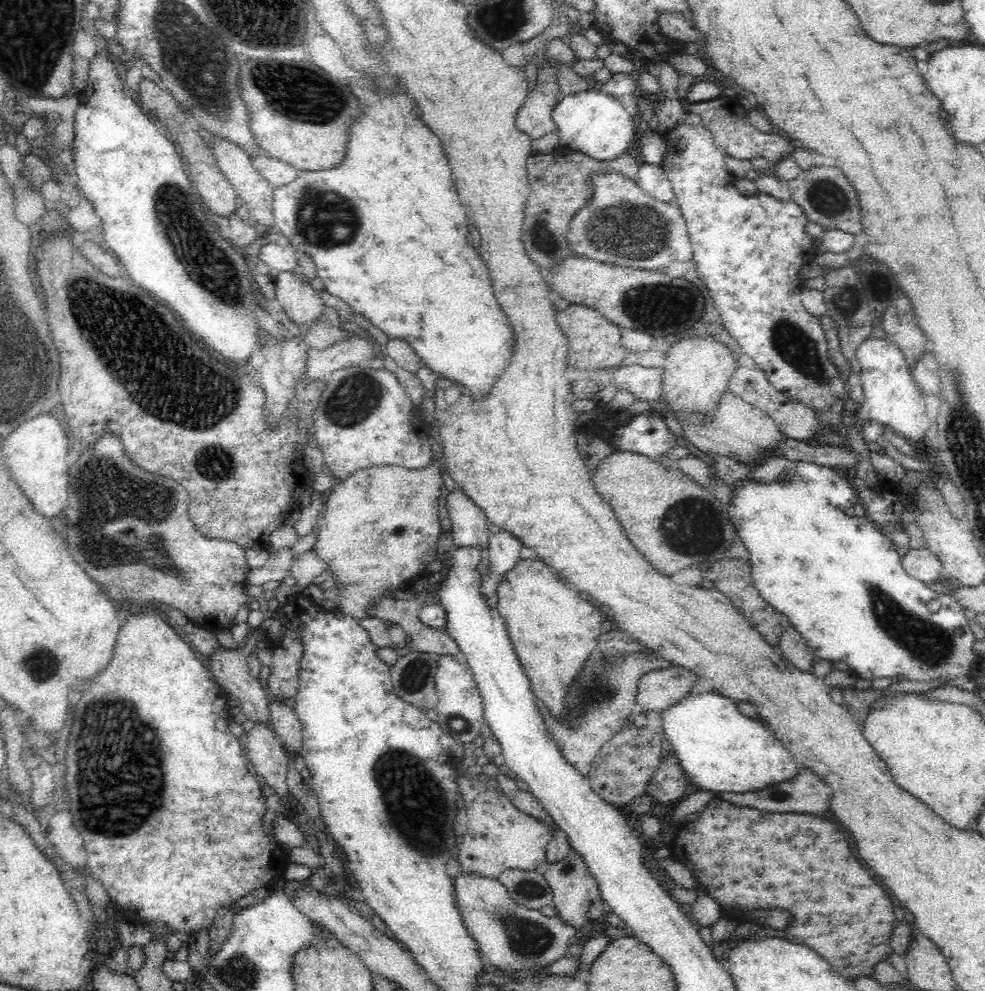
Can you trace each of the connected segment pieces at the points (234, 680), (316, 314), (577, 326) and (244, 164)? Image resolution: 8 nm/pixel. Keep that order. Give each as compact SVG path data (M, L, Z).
M241 646L239 651L219 647L209 656L209 667L214 678L216 678L215 682L222 688L222 691L227 695L234 695L240 700L243 717L247 717L255 723L266 723L273 730L269 711L270 698L268 697L265 683L252 677L246 665L246 657L254 650L255 646Z
M299 270L281 272L275 282L276 298L284 308L285 320L308 327L323 318L326 303Z
M571 303L557 312L556 322L568 339L567 364L569 369L611 371L624 357L627 350L620 342L620 327L610 322L601 312L588 306Z
M216 139L211 150L219 169L226 175L238 197L245 202L252 223L262 226L276 227L273 222L274 187L253 167L247 152L224 139Z

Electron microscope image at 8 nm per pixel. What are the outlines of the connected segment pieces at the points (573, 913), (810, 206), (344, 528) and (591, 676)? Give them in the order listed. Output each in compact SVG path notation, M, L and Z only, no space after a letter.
M576 852L570 853L570 856L546 866L540 872L552 891L551 906L556 911L556 918L562 920L564 925L576 927L576 932L586 928L586 925L592 920L589 916L589 910L593 900L599 898L601 894L596 879L586 867L584 859Z
M814 165L810 169L802 170L795 179L788 181L788 186L795 192L796 205L804 210L807 220L819 224L822 230L838 229L853 235L862 232L863 224L860 220L862 208L859 205L859 196L846 175L836 165L832 167Z
M434 464L428 465L425 469L407 469L395 466L370 467L357 470L343 481L334 483L334 490L327 492L325 510L322 511L321 519L319 520L317 540L315 541L313 550L328 565L330 573L338 578L337 585L342 586L343 584L345 586L343 589L338 590L340 611L342 613L351 616L353 619L366 617L366 611L364 610L368 610L374 602L378 602L380 598L385 598L390 592L405 589L411 578L426 569L429 563L435 558L435 553L437 552L436 543L442 533L440 528L439 500L443 486L442 475L438 473L438 465Z
M596 653L596 656L592 656L585 662L580 676L575 678L567 692L567 712L571 718L569 727L558 723L538 701L546 728L556 741L566 763L570 764L581 776L588 778L598 751L620 731L620 728L626 724L626 718L632 714L641 676L670 666L672 664L668 660L650 659L650 657L644 657L642 653L628 655L615 663L604 663L604 659Z

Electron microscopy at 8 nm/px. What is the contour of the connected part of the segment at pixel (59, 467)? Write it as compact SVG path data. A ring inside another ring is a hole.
M42 412L25 420L4 440L4 462L22 493L34 505L36 512L51 519L67 508L69 495L68 439L65 427L50 412Z

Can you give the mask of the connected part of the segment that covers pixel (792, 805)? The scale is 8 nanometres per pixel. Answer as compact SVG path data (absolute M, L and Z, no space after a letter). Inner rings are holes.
M806 768L800 769L800 774L793 781L786 781L776 786L757 790L754 792L736 794L734 792L717 792L715 796L738 806L750 806L768 812L802 812L802 814L826 814L828 802L832 798L832 788L824 784L822 779Z

